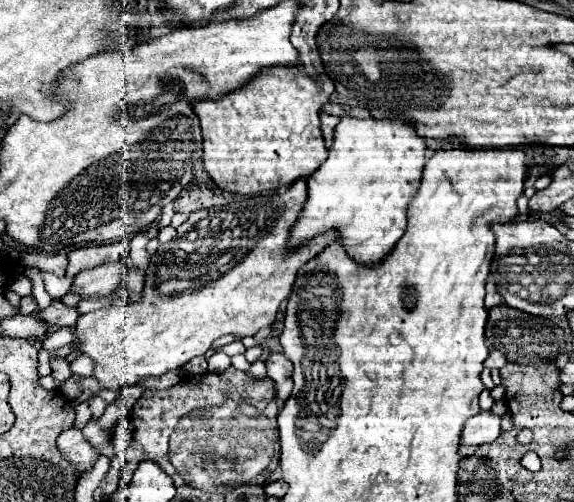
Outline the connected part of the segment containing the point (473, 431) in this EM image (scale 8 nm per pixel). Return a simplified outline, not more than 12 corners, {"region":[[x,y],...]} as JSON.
{"region":[[491,411],[471,417],[463,429],[463,445],[493,443],[501,435]]}

